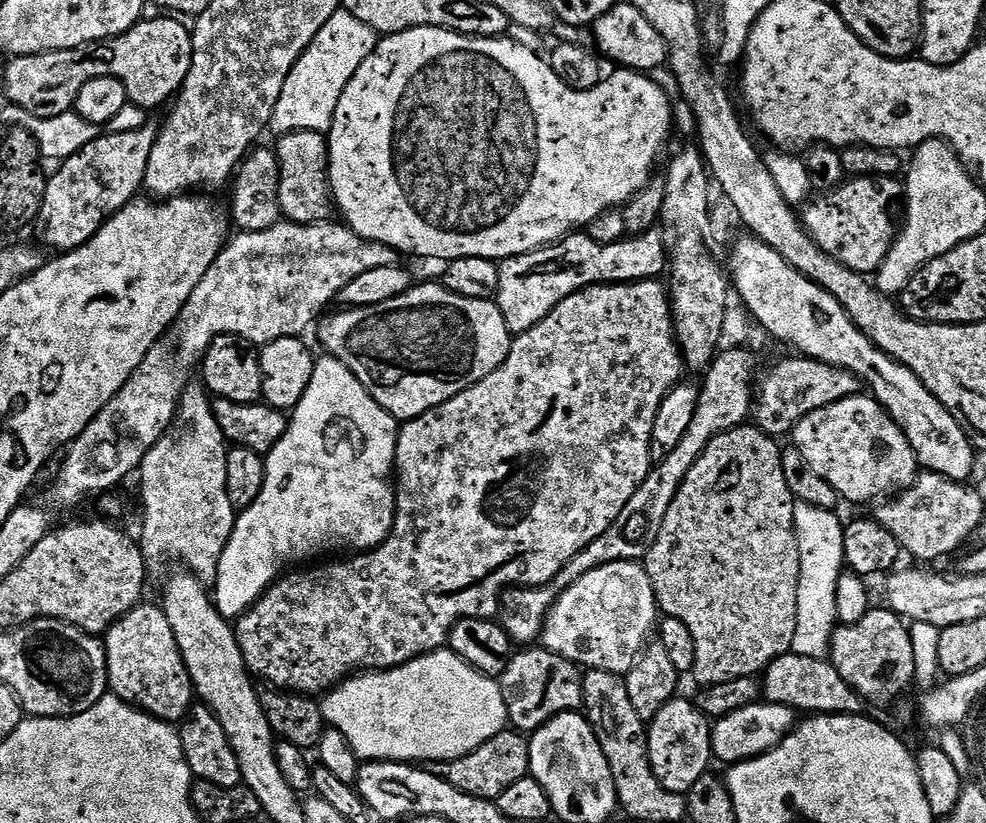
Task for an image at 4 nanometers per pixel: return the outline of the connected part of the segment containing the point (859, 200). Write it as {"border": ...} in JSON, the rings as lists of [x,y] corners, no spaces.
{"border":[[[858,176],[845,179],[843,183],[829,191],[832,192],[829,196],[820,196],[816,201],[813,199],[803,209],[803,211],[805,210],[805,212],[802,212],[804,226],[814,238],[814,242],[818,242],[818,246],[822,246],[828,254],[838,262],[842,262],[850,270],[861,274],[875,273],[882,266],[888,251],[892,249],[894,228],[892,232],[892,212],[888,207],[891,206],[892,199],[899,192],[901,195],[902,192],[901,185],[899,188],[895,184],[896,182],[895,179],[887,176]]]}

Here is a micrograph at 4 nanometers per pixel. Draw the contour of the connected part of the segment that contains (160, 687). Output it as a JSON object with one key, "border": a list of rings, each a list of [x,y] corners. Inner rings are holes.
{"border":[[[141,602],[131,608],[103,637],[102,656],[106,661],[111,695],[125,704],[173,726],[179,725],[191,713],[194,707],[192,679],[163,607],[156,605],[155,608]]]}

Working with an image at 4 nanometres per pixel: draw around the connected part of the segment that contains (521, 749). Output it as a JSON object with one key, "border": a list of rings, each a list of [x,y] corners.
{"border":[[[505,730],[494,734],[494,738],[482,742],[482,746],[478,746],[473,752],[467,752],[465,756],[460,756],[456,760],[447,762],[433,763],[430,771],[438,778],[450,782],[450,786],[454,786],[458,790],[462,790],[474,798],[482,798],[483,800],[496,802],[499,801],[502,794],[506,794],[506,790],[510,790],[510,786],[514,786],[514,782],[522,782],[523,780],[529,779],[530,740],[527,735],[521,734],[515,730]]]}

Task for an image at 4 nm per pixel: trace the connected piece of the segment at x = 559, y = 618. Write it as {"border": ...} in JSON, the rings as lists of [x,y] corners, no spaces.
{"border":[[[615,560],[582,574],[582,578],[561,593],[548,609],[542,644],[547,651],[565,656],[585,669],[627,674],[657,628],[656,595],[643,563]]]}

